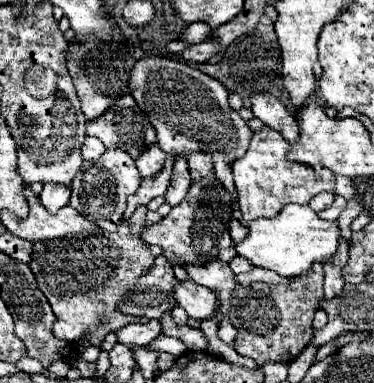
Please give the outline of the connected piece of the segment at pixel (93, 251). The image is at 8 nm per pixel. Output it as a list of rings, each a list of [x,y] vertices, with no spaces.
[[[139,206],[131,218],[119,224],[115,232],[97,230],[79,238],[45,240],[33,244],[29,266],[37,278],[39,290],[45,294],[57,316],[53,324],[53,334],[57,338],[77,342],[79,338],[87,336],[93,346],[99,346],[105,334],[117,332],[129,322],[141,322],[141,318],[117,312],[117,304],[155,260],[149,246],[141,240],[147,212],[147,206]]]

